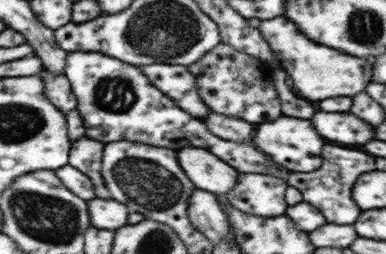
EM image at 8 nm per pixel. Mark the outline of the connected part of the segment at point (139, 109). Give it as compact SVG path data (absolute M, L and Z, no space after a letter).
M66 52L65 75L70 81L89 139L108 144L119 140L141 142L176 152L183 147L203 147L239 173L264 173L267 159L257 147L231 143L209 133L205 122L193 119L189 113L162 91L150 84L149 78L137 67L109 57L101 52Z

